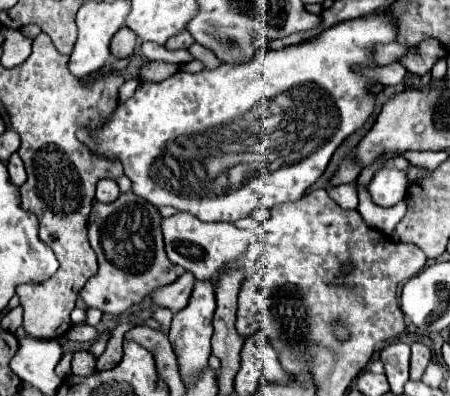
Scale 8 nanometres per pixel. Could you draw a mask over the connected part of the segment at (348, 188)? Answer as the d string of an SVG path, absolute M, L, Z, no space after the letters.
M344 184L344 186L338 186L338 188L328 188L328 194L330 194L342 208L356 208L356 206L358 206L354 184Z

